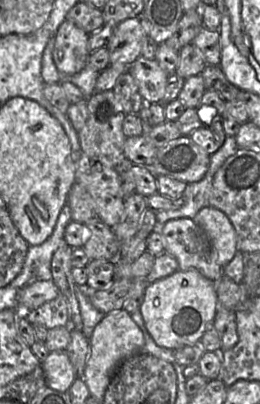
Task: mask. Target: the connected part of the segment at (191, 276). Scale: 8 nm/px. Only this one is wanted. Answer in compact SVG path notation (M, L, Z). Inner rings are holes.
M196 269L177 270L148 284L139 310L155 343L160 347L176 350L200 340L208 323L213 322L218 311L216 282Z

